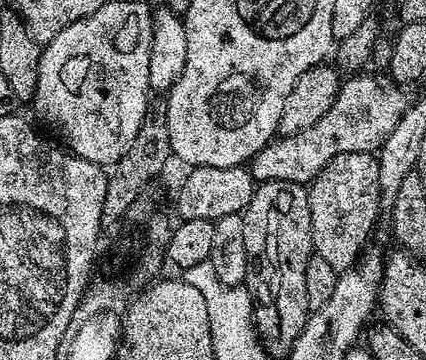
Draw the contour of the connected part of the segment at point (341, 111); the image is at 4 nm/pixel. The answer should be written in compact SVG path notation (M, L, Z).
M358 72L341 83L336 100L312 124L312 128L304 128L295 134L283 134L275 137L256 156L251 158L248 169L255 183L272 180L288 180L309 184L336 156L344 156L344 152L364 152L374 154L392 136L392 128L400 124L400 116L404 116L408 105L408 97L399 83L389 77L377 78L371 72Z

